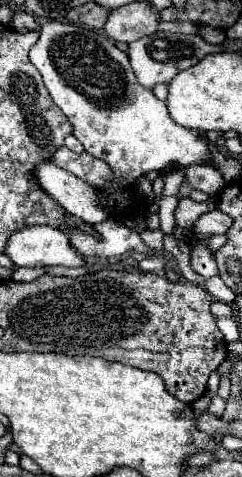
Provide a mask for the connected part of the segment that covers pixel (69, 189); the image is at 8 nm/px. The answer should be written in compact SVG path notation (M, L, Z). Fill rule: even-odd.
M50 161L34 169L34 181L40 185L42 191L54 197L58 205L62 205L68 213L76 215L84 223L96 225L108 219L106 213L98 209L98 197L94 197L90 189L86 189L86 183L78 181L78 177L74 177L72 173L50 165Z

